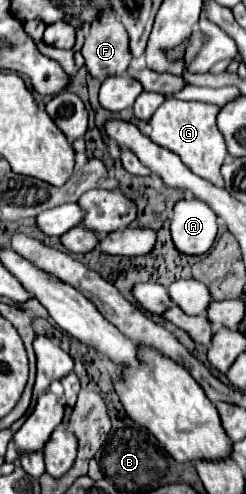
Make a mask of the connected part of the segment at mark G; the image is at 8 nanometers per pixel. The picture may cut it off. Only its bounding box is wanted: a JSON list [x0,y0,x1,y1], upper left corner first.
[149,98,227,186]

